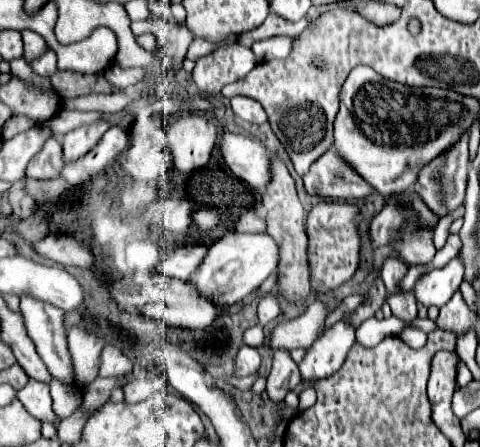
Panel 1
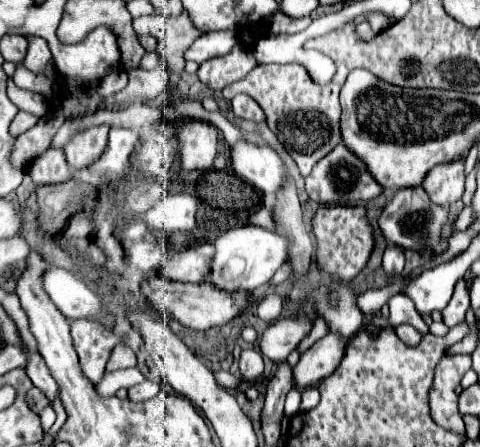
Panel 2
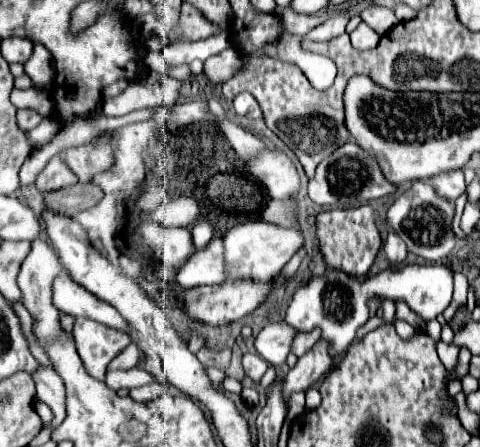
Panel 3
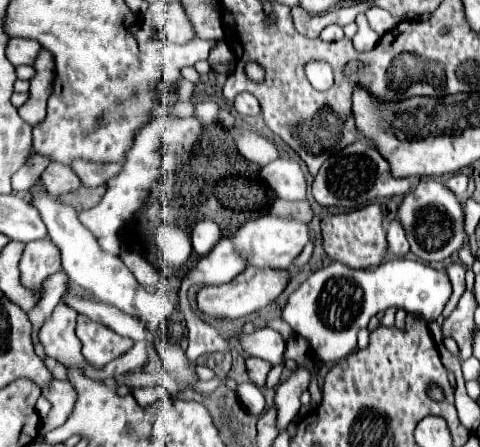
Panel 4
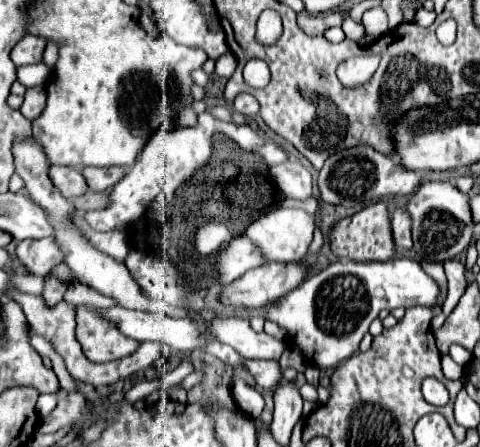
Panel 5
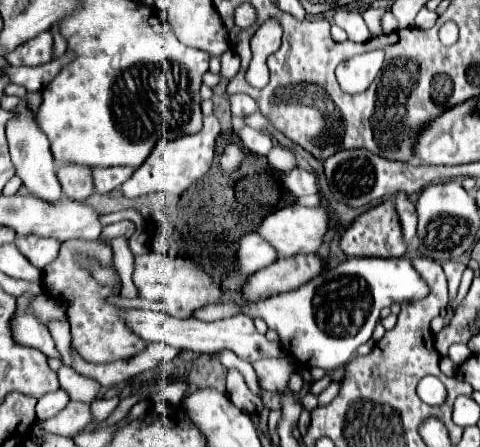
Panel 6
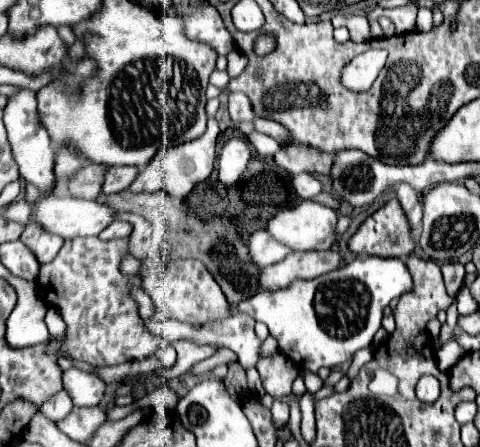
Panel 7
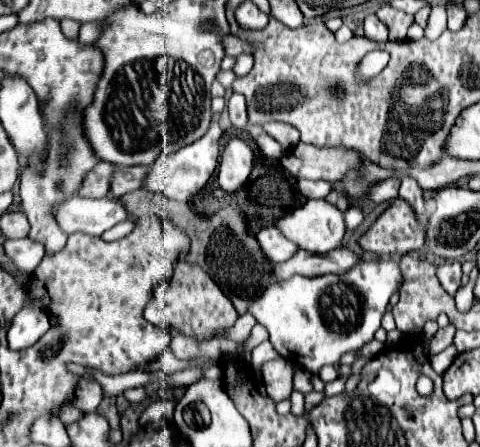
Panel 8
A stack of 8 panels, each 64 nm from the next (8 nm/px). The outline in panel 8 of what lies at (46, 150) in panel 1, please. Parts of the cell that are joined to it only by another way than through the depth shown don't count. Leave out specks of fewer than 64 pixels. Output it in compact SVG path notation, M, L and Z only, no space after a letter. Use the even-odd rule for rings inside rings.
M100 162L92 172L88 172L88 178L84 178L84 184L80 188L80 196L84 198L104 198L110 192L112 176L118 172L118 168L110 162Z

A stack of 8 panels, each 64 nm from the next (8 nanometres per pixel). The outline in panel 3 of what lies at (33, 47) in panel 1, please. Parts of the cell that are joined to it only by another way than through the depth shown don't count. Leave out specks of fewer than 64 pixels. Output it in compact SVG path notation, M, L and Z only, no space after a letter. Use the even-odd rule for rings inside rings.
M34 44L34 54L32 60L28 64L24 64L26 74L32 78L34 88L46 92L46 86L52 82L54 78L54 66L52 66L52 54L42 46L42 44Z

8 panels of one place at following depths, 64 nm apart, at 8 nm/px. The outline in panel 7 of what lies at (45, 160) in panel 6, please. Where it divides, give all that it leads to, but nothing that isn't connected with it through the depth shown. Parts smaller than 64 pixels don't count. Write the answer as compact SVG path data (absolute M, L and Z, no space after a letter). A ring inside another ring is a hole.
M20 88L18 92L6 98L6 106L2 112L4 112L4 126L8 132L12 154L14 154L16 164L20 166L20 176L26 182L36 184L40 190L50 190L54 184L54 174L52 174L54 148L36 110L36 92L28 88Z

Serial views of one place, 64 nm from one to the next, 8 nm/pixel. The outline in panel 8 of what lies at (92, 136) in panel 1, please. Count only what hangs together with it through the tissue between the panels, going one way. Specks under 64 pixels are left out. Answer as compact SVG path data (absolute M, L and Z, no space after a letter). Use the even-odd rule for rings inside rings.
M130 166L130 168L120 168L120 172L112 178L112 188L110 188L110 196L124 196L128 192L140 190L144 186L144 178L148 176L146 168L140 166Z

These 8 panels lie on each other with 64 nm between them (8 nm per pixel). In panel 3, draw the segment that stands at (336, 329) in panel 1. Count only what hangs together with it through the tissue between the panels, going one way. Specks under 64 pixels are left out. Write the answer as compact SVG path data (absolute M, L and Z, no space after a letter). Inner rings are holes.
M316 342L302 358L298 358L298 364L288 372L288 376L284 378L284 386L282 386L282 396L286 402L286 410L288 400L294 392L306 392L312 384L316 384L320 380L320 376L324 372L328 372L328 368L332 366L332 358L328 356L328 344Z

